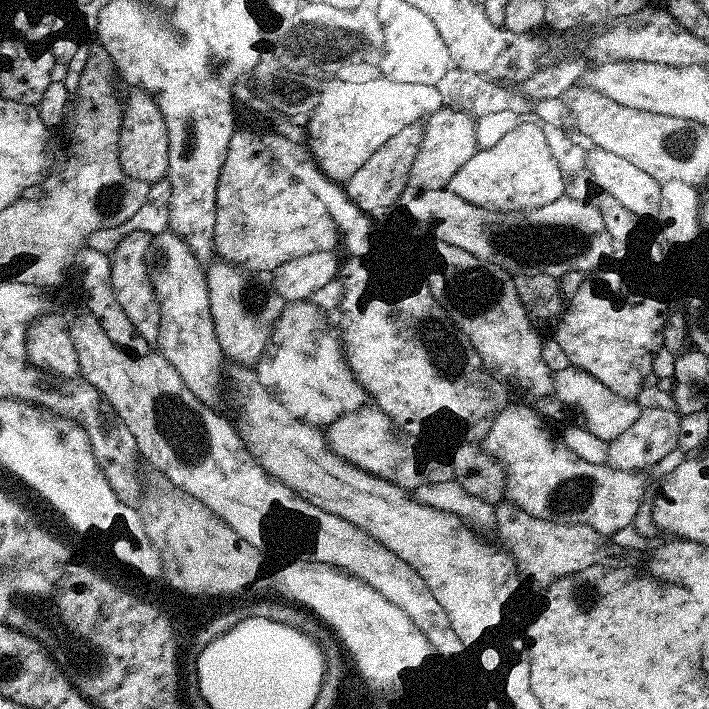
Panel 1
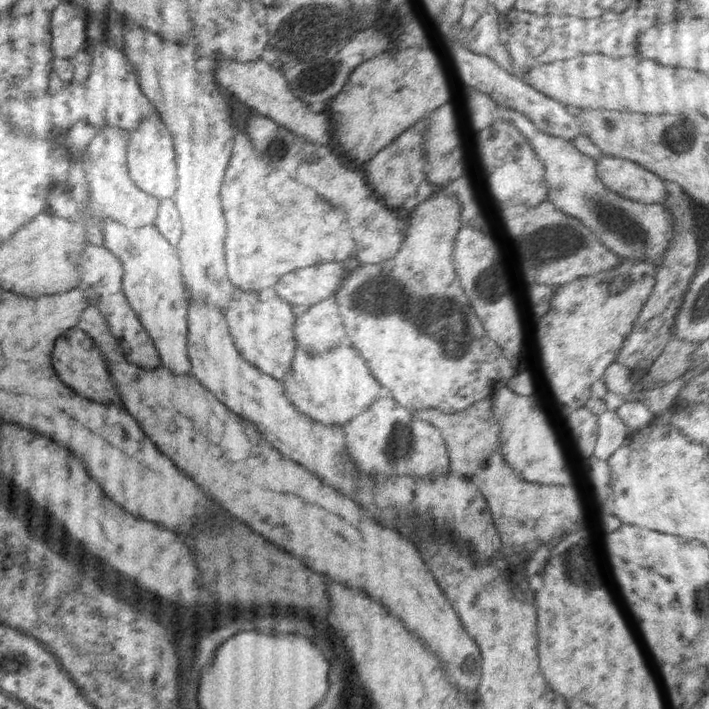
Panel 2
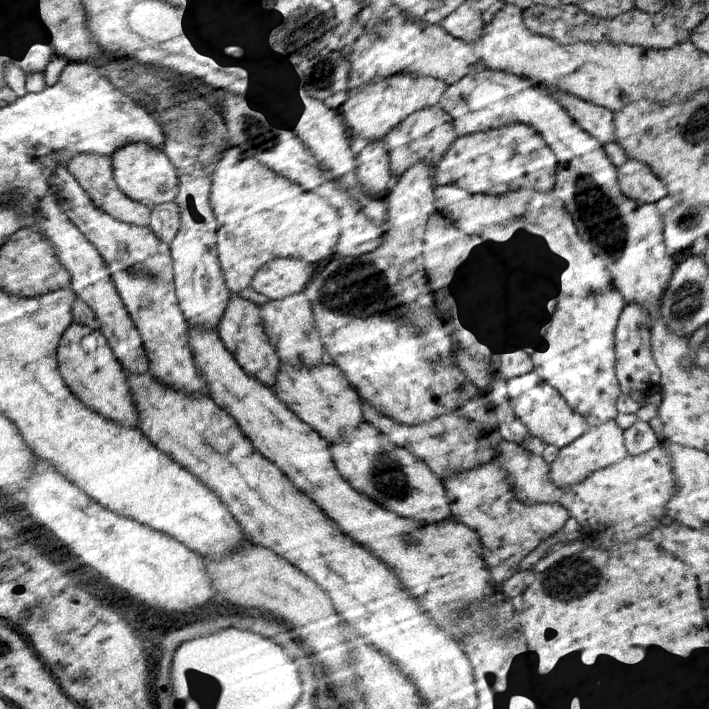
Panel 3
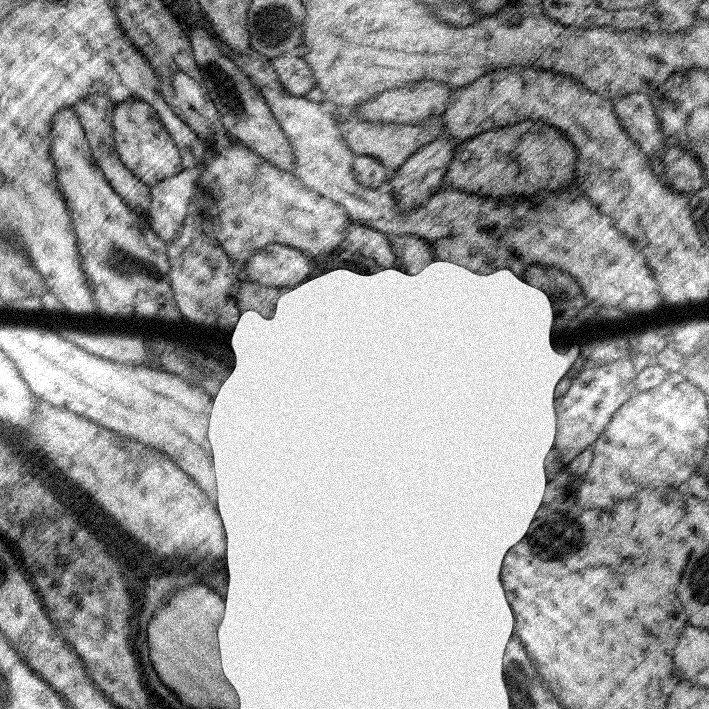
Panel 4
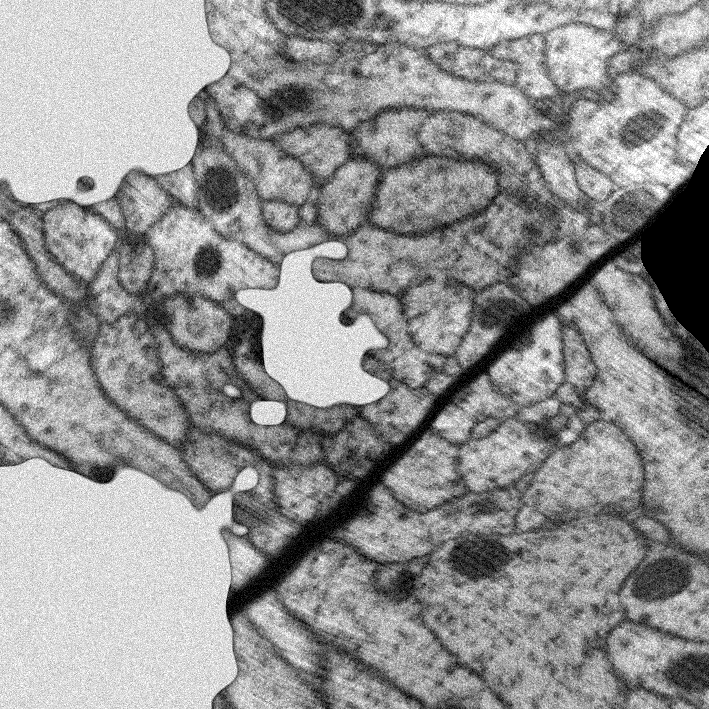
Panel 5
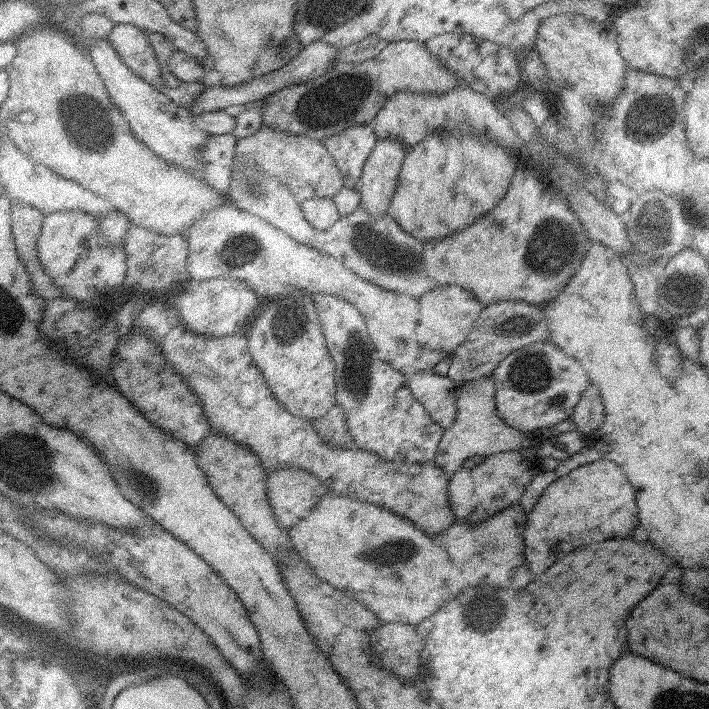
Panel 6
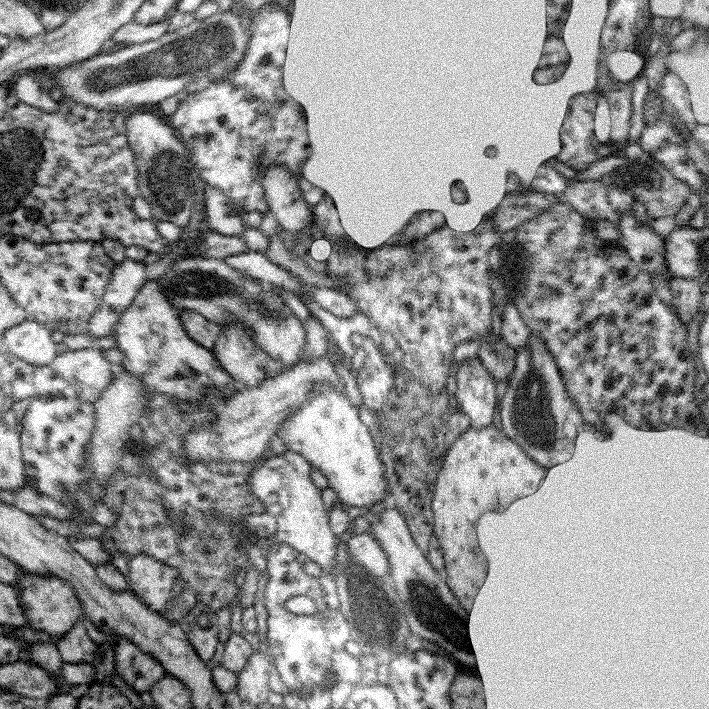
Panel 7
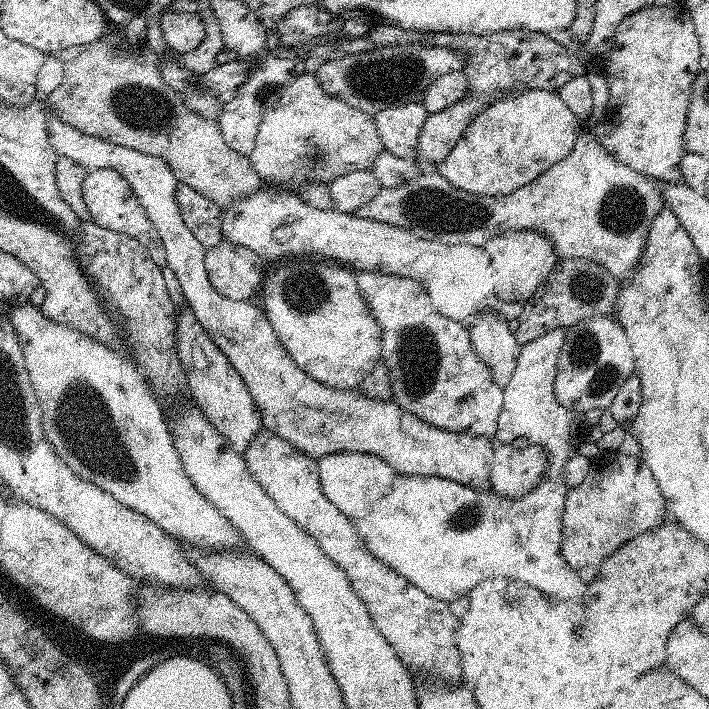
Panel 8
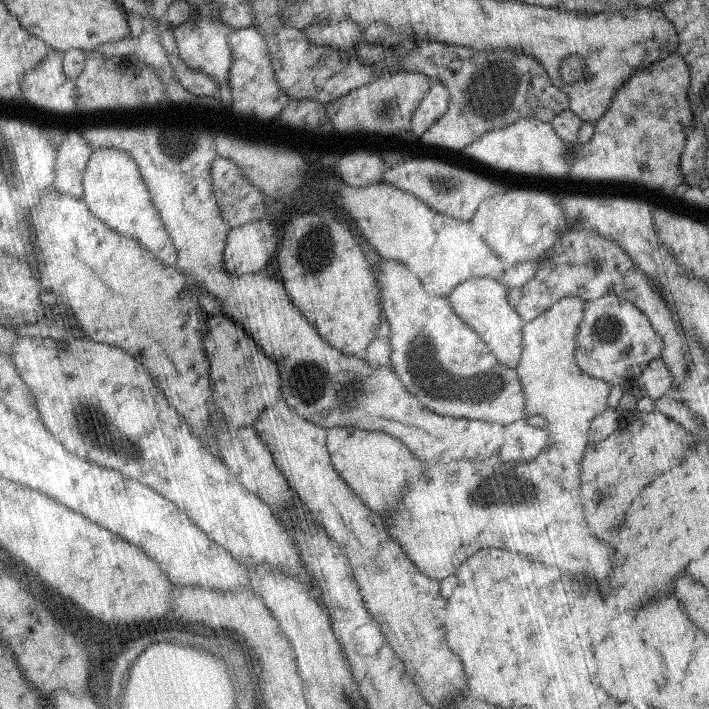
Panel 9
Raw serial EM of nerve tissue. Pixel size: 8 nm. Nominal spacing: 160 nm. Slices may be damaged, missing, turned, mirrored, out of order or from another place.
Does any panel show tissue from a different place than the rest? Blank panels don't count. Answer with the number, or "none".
7

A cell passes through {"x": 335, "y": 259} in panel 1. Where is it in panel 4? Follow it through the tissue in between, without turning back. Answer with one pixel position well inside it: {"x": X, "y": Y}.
{"x": 271, "y": 267}

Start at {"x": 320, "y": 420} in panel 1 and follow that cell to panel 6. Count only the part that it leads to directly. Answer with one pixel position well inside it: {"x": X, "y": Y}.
{"x": 292, "y": 494}

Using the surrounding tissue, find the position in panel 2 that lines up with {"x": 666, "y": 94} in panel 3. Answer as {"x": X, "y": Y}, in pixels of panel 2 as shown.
{"x": 636, "y": 101}

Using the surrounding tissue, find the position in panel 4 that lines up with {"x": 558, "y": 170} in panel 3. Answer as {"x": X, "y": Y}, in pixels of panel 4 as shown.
{"x": 580, "y": 162}

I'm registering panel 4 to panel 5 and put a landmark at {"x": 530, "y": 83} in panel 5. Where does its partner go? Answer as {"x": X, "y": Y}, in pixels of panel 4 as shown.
{"x": 633, "y": 38}

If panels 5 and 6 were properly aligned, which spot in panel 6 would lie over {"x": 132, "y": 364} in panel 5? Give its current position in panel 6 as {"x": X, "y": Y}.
{"x": 146, "y": 356}

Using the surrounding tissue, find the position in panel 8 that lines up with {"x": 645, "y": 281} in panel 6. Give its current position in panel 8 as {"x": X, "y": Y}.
{"x": 705, "y": 250}

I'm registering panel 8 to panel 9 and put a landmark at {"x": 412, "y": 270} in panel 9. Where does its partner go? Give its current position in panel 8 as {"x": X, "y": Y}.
{"x": 420, "y": 294}

